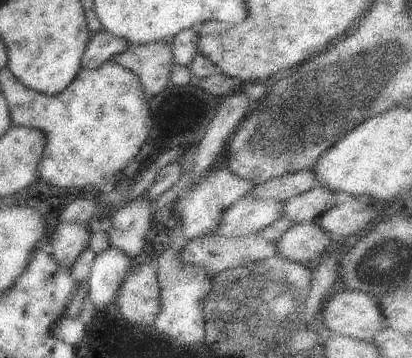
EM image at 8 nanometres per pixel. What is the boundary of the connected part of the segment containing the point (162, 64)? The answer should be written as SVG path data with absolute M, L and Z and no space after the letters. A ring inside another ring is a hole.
M171 40L148 45L127 44L126 50L110 58L111 62L130 70L140 82L148 98L170 86L170 74L175 68Z

